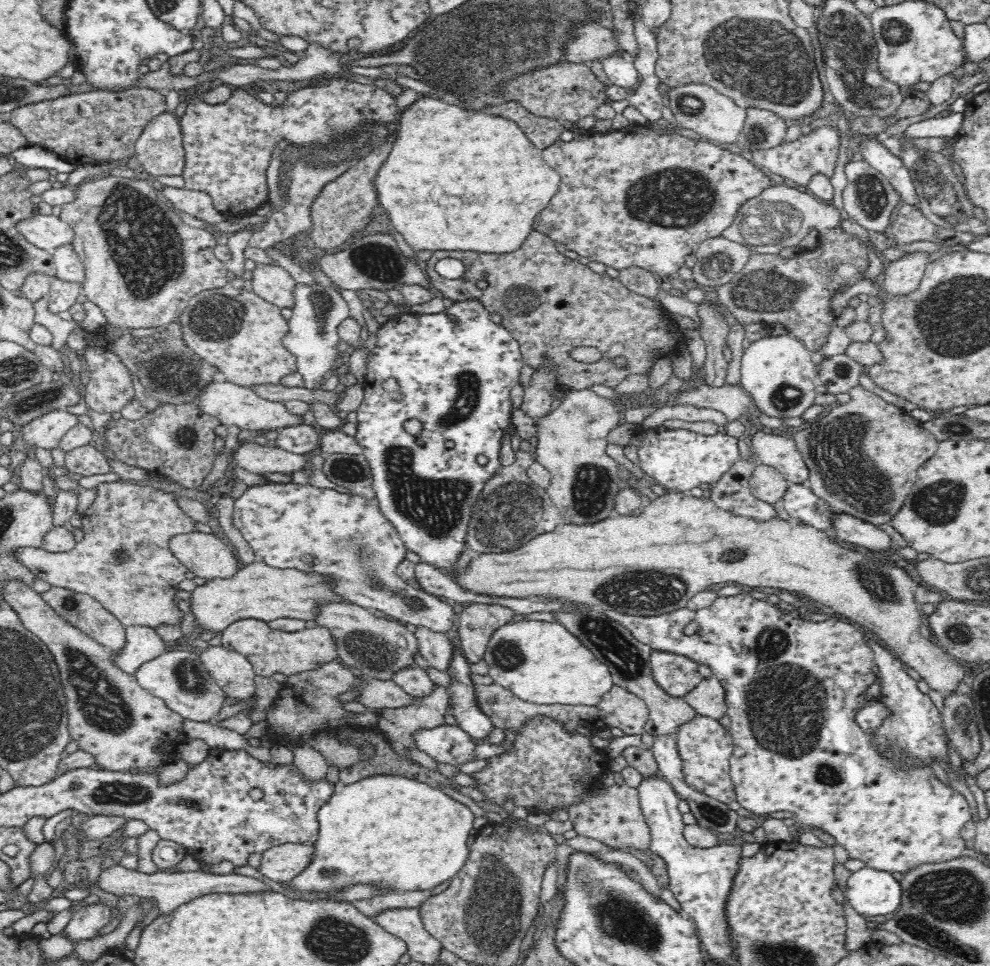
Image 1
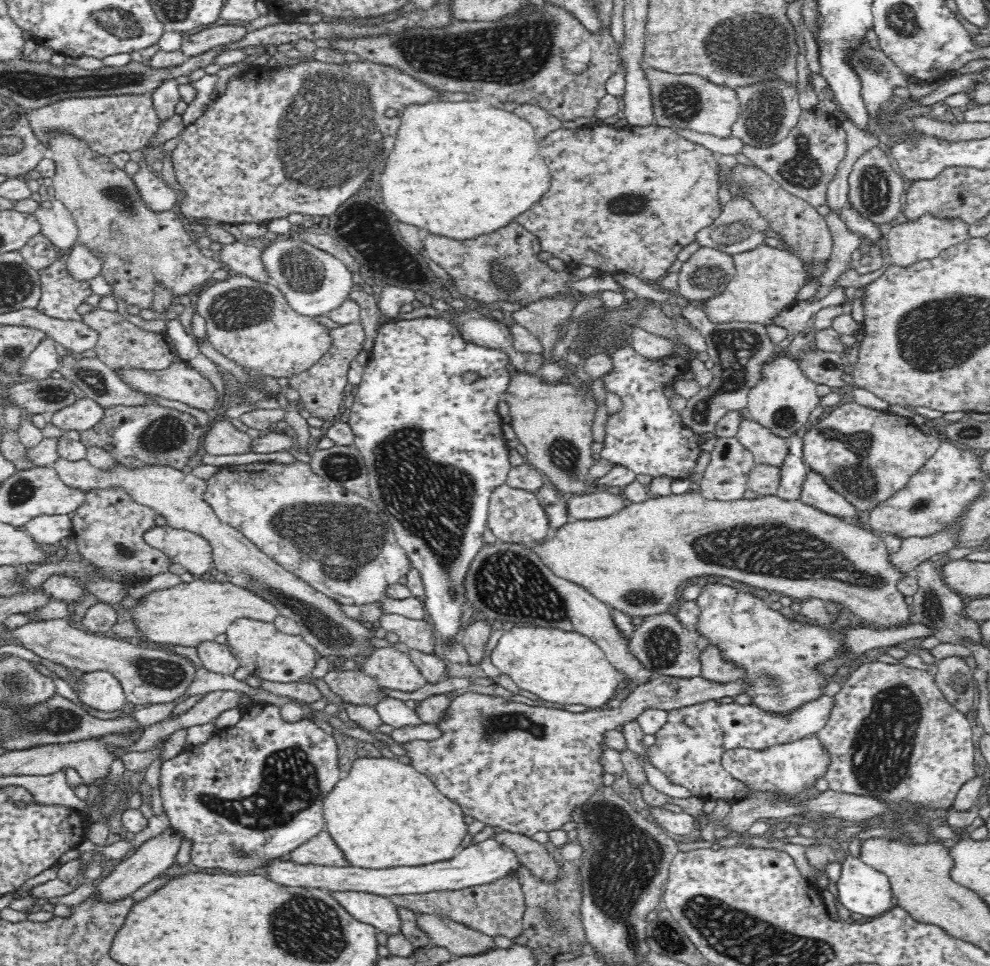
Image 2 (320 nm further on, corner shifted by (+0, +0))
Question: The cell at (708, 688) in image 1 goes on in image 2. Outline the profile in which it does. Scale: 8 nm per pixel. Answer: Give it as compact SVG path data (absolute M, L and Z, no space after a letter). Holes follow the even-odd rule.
M709 646L707 652L701 654L700 676L704 681L714 685L730 685L743 677L742 669L736 669L734 665L724 663L718 649L712 646Z

